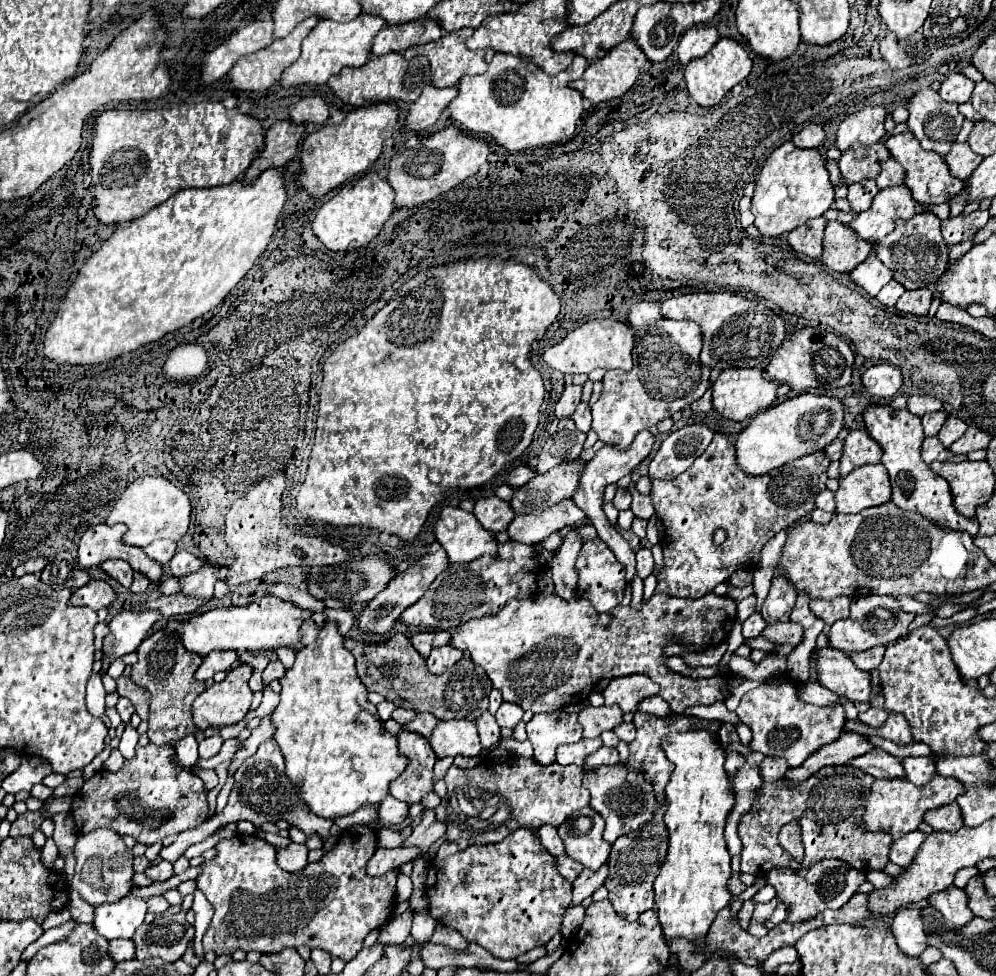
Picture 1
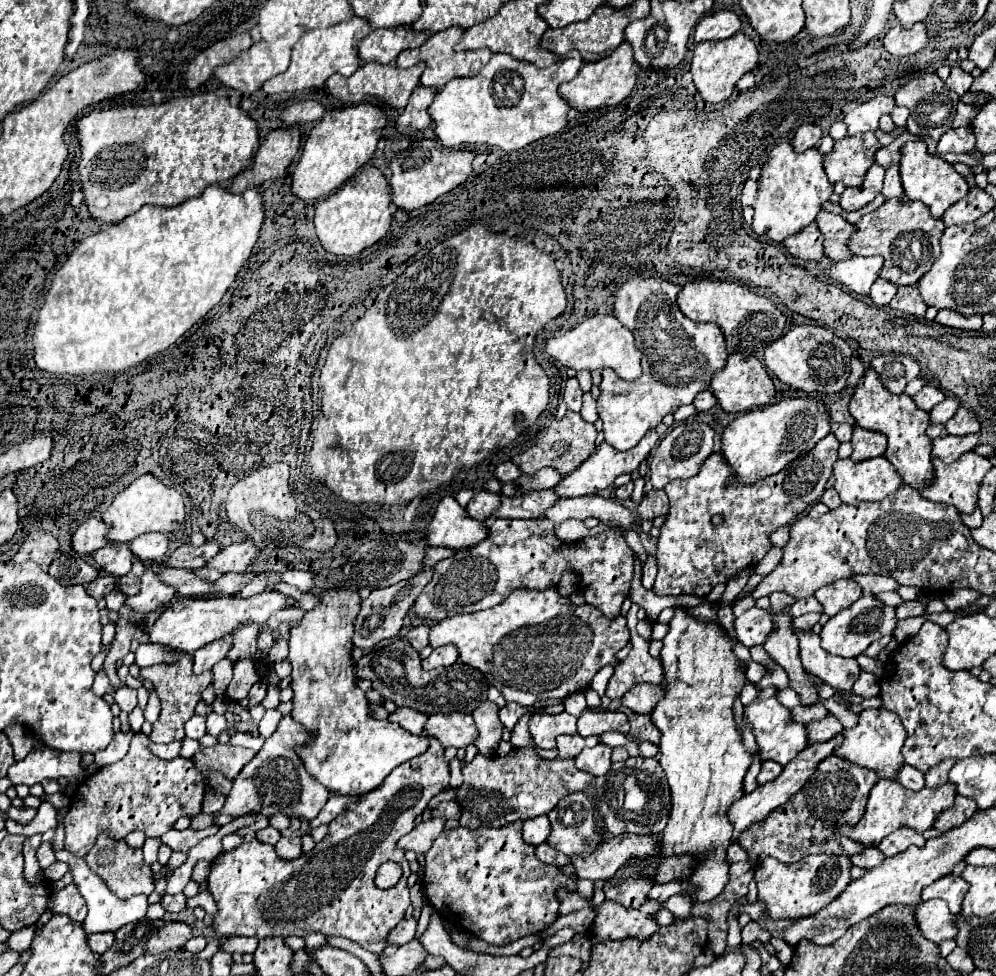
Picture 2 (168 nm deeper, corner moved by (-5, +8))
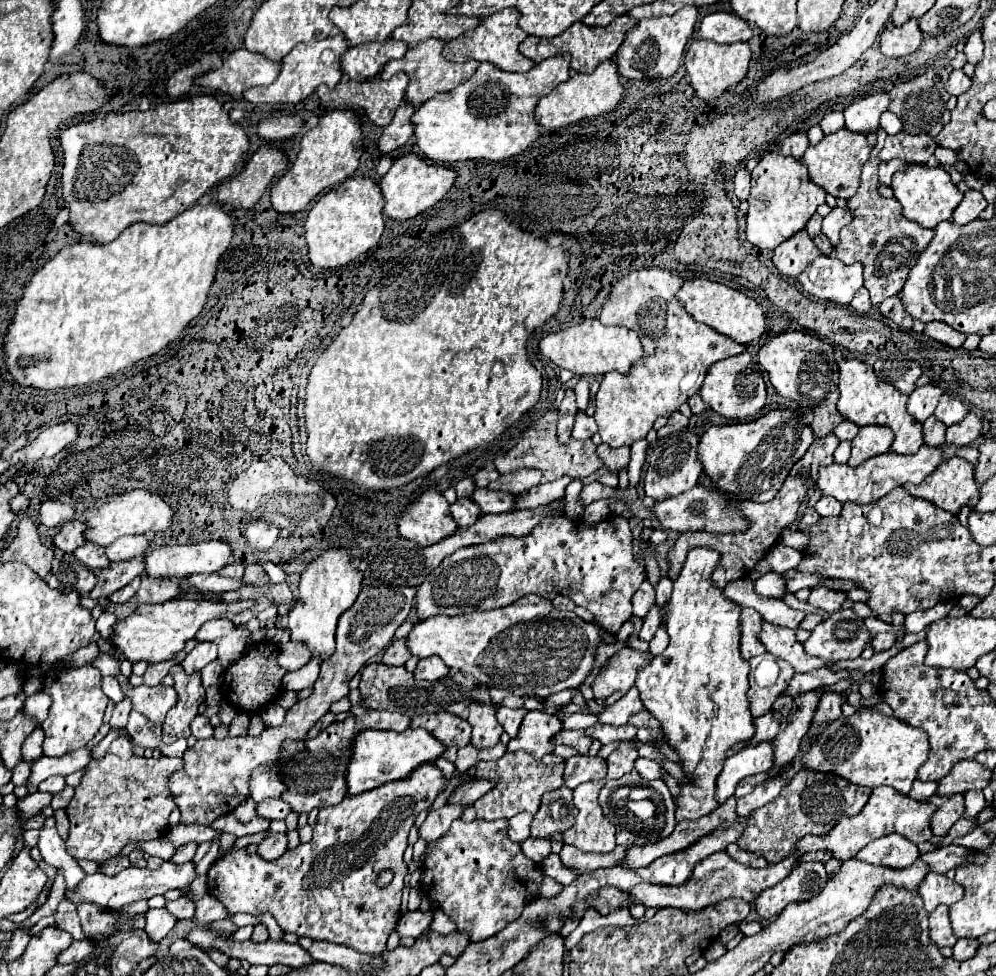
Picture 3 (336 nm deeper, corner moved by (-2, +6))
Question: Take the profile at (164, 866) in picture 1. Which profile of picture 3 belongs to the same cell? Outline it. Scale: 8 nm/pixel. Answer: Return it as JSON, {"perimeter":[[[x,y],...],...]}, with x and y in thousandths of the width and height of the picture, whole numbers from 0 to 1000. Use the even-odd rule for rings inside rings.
{"perimeter":[[[190,863],[190,865],[186,865],[186,867],[180,867],[178,873],[176,873],[176,877],[172,879],[172,883],[176,883],[176,885],[190,883],[190,881],[194,881],[196,871],[198,871],[198,865],[196,865],[196,863]]]}

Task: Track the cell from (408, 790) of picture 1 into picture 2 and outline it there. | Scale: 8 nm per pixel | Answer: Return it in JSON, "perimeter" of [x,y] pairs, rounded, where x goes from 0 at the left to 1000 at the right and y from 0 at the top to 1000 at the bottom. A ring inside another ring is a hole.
{"perimeter":[[[430,756],[430,758],[432,758],[432,764],[430,764],[430,768],[428,768],[426,773],[418,775],[418,779],[410,779],[410,783],[402,783],[402,787],[396,787],[396,789],[394,789],[394,795],[390,795],[390,799],[386,799],[386,803],[382,803],[382,807],[378,807],[378,811],[363,816],[361,822],[351,824],[351,828],[349,828],[345,834],[341,834],[337,840],[333,840],[333,842],[331,842],[331,852],[329,852],[329,857],[327,857],[323,863],[319,863],[313,873],[303,875],[303,877],[297,879],[297,881],[285,881],[285,879],[281,879],[281,877],[277,875],[277,871],[275,871],[273,865],[265,865],[265,863],[261,863],[261,861],[253,861],[253,863],[241,865],[237,871],[233,871],[233,873],[229,873],[229,875],[217,877],[217,881],[213,881],[213,889],[211,889],[211,898],[209,898],[209,912],[211,912],[211,916],[213,916],[213,920],[215,920],[217,928],[219,928],[219,934],[215,936],[213,953],[215,953],[219,959],[227,959],[227,961],[231,961],[231,959],[255,959],[255,961],[269,961],[269,959],[283,959],[283,961],[303,959],[303,961],[305,961],[305,959],[309,959],[309,957],[321,953],[321,957],[327,957],[327,959],[343,959],[343,961],[349,961],[349,963],[361,967],[365,973],[371,973],[371,975],[376,975],[376,977],[382,977],[382,975],[386,973],[388,957],[404,943],[406,934],[408,934],[410,928],[412,928],[412,914],[410,914],[410,908],[408,908],[408,900],[412,898],[412,889],[410,889],[410,883],[408,883],[408,879],[406,879],[406,871],[398,869],[398,863],[416,848],[416,838],[426,832],[426,828],[430,826],[432,818],[438,816],[440,811],[444,811],[444,809],[450,805],[450,799],[452,799],[452,789],[450,789],[450,783],[446,781],[446,766],[440,762],[438,756]],[[388,881],[396,881],[398,885],[404,887],[404,900],[402,900],[402,904],[400,904],[398,908],[394,908],[394,910],[390,910],[390,912],[382,912],[382,910],[376,906],[376,900],[378,900],[378,893],[380,893],[382,885],[386,885]]]}

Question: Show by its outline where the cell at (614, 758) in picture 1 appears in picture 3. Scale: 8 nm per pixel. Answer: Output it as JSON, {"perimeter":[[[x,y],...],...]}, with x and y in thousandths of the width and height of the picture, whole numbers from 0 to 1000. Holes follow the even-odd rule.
{"perimeter":[[[575,775],[567,779],[567,807],[579,807],[585,801],[593,799],[605,799],[609,789],[607,789],[607,779],[599,775]]]}

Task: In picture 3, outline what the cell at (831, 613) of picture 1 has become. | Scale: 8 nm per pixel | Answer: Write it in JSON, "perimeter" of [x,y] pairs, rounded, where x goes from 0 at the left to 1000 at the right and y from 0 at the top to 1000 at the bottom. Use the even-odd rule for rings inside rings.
{"perimeter":[[[822,600],[822,602],[816,602],[816,605],[814,605],[814,611],[812,611],[810,617],[812,617],[814,621],[822,623],[822,625],[828,627],[828,629],[836,629],[836,627],[844,625],[844,619],[846,619],[848,615],[850,615],[848,607],[838,607],[838,605],[834,605],[834,602]]]}

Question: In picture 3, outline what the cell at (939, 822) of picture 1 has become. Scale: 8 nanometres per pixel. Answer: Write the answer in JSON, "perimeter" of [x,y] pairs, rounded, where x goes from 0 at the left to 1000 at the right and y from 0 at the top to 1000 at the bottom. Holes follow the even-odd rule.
{"perimeter":[[[939,814],[933,822],[941,826],[941,832],[937,834],[937,840],[935,840],[935,850],[939,857],[949,857],[953,848],[967,836],[967,830],[969,830],[967,816],[965,814],[957,814],[957,816]]]}

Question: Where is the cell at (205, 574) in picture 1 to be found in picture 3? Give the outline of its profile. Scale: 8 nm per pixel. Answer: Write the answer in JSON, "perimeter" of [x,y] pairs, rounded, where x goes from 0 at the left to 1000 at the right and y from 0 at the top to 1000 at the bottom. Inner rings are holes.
{"perimeter":[[[252,533],[246,549],[250,553],[250,559],[254,564],[262,566],[262,564],[270,564],[276,557],[276,553],[280,549],[280,541],[274,537],[268,537],[264,533]]]}

